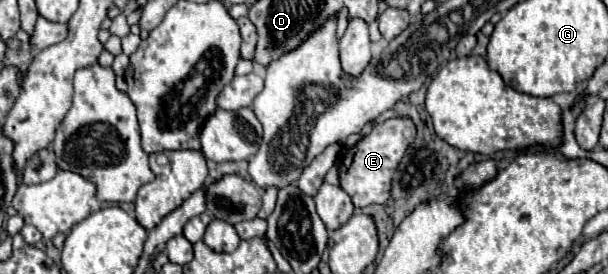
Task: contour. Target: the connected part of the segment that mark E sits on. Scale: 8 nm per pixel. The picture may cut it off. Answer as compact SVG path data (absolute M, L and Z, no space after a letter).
M394 117L384 123L376 123L368 135L364 135L352 149L348 149L340 159L340 187L352 197L354 207L366 207L374 203L386 203L390 197L392 175L406 153L408 145L414 141L416 127L410 117Z

